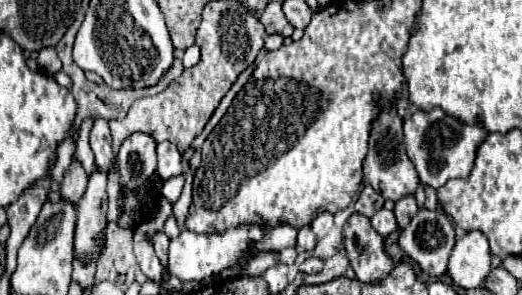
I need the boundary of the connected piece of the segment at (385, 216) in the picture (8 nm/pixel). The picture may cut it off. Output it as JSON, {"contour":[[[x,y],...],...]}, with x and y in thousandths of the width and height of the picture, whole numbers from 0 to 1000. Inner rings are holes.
{"contour":[[[726,708],[726,715],[711,736],[711,763],[715,763],[715,776],[718,776],[730,803],[741,803],[745,790],[753,790],[753,783],[761,776],[757,729],[753,729],[753,715],[741,715],[741,708]]]}

